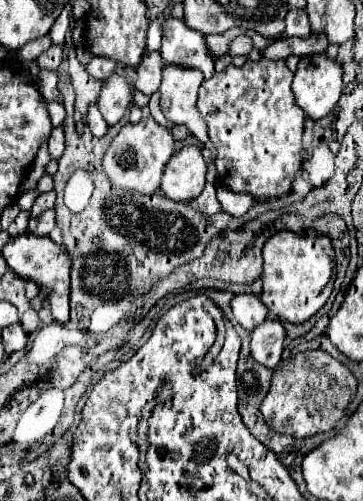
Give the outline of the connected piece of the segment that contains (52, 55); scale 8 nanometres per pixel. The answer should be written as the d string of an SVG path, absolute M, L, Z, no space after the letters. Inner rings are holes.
M62 44L52 45L47 52L36 59L36 63L40 69L56 71L63 60L64 53L65 48Z

